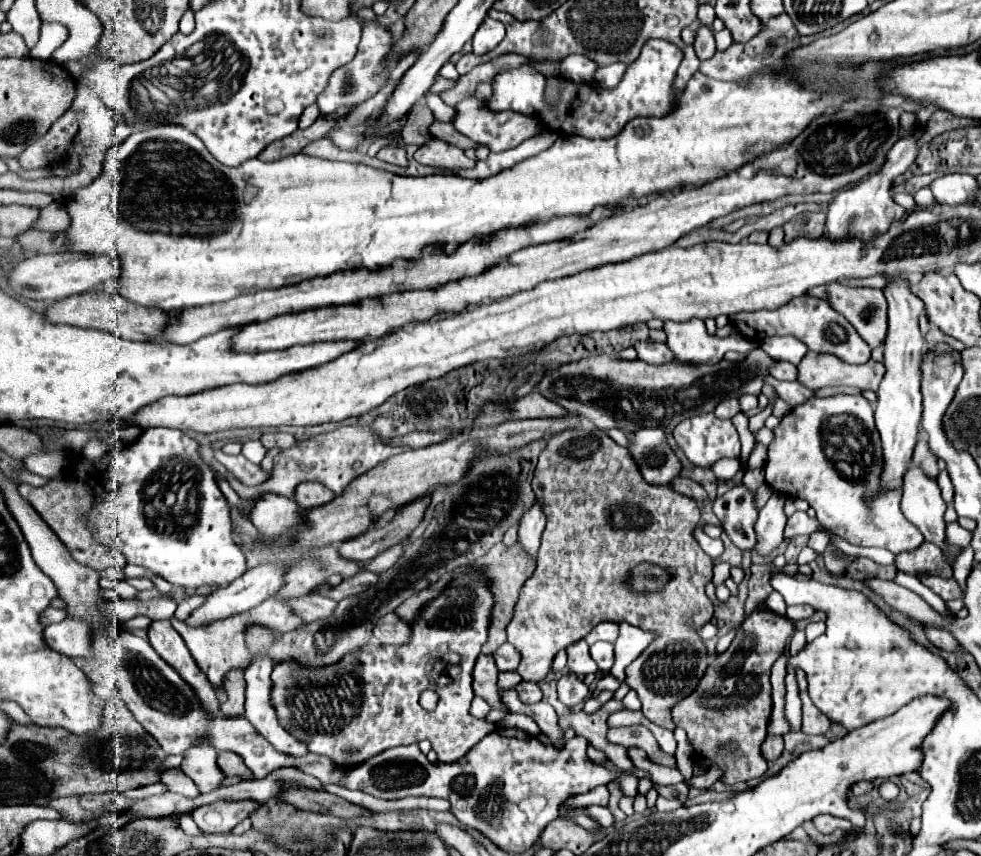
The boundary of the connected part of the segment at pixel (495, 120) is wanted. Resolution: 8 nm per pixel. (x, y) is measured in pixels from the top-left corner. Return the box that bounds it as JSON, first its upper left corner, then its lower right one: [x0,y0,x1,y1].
[454,99,540,153]

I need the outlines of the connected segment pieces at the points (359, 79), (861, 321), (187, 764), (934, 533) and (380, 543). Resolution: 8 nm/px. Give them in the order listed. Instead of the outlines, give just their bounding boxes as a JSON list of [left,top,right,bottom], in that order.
[[318,21,396,115],[826,283,888,351],[180,743,224,793],[902,465,960,561],[340,499,430,561]]

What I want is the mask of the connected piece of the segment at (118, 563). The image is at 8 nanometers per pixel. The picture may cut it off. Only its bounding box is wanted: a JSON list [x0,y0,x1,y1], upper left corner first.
[18,479,126,571]

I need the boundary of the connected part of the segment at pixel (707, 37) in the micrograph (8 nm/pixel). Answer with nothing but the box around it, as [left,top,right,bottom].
[694,25,716,61]

